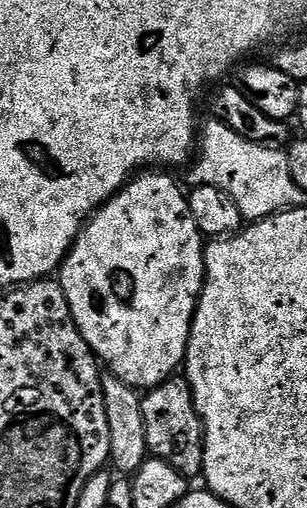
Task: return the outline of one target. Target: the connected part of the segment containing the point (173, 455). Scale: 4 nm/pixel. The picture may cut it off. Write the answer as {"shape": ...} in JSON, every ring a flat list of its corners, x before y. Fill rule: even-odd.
{"shape":[[174,375,162,385,156,385,142,396,143,427,147,427,149,456,171,463,179,475,190,479,200,478,203,473,205,450,205,426,195,411,195,399,184,376]]}

